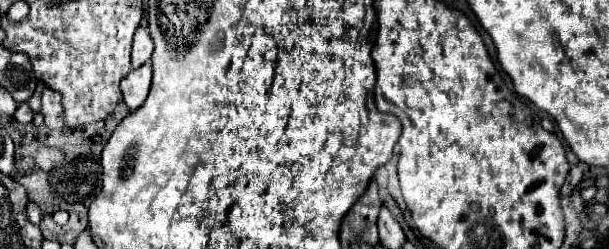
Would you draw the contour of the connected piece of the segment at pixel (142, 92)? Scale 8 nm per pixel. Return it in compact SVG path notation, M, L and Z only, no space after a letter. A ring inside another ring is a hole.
M145 63L141 69L133 69L123 81L121 81L121 93L123 93L123 101L125 105L133 111L137 109L143 99L149 93L149 85L151 85L151 65Z

